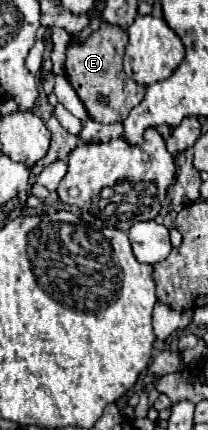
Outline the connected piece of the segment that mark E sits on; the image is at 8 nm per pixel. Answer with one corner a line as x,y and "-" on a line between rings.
102,22
100,28
94,30
82,44
76,44
76,38
72,38
66,50
66,64
64,64
66,78
80,96
90,118
100,124
122,122
128,116
128,112
136,108
136,104
140,104
145,95
145,87
130,80
122,70
122,56
126,42
128,42
126,30

